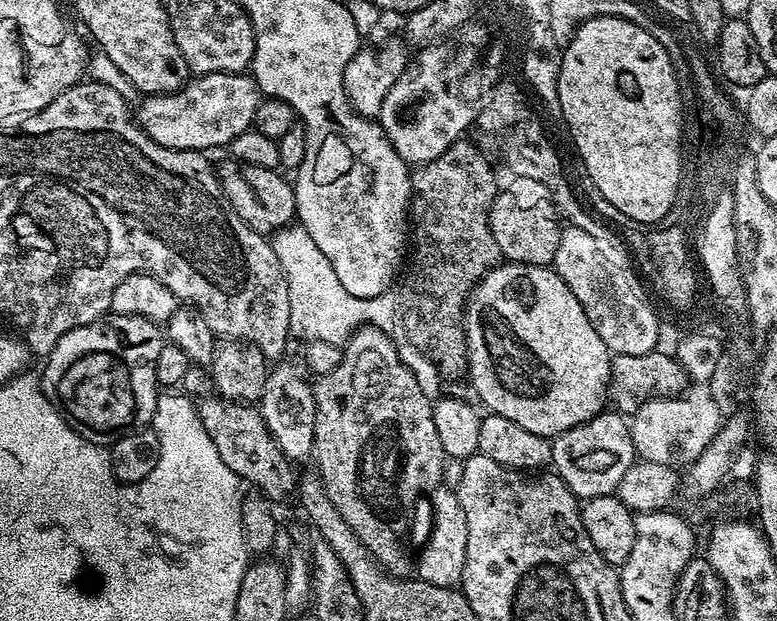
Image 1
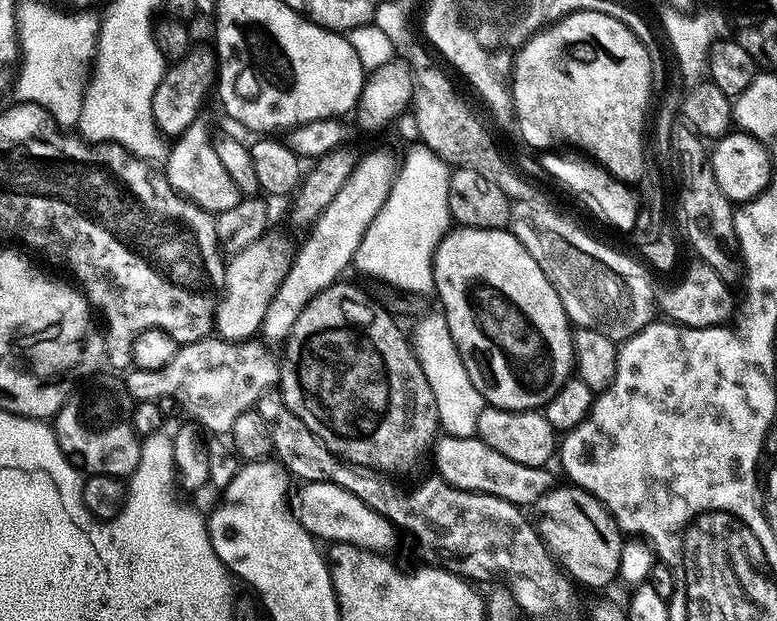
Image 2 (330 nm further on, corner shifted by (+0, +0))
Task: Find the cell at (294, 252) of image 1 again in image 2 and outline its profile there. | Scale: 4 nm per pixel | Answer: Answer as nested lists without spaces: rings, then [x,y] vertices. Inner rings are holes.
[[[429,311],[415,324],[416,333],[411,333],[410,340],[422,366],[422,374],[426,374],[426,382],[430,382],[430,390],[436,399],[437,421],[449,436],[470,438],[477,435],[478,418],[486,405],[474,382],[470,382],[470,374],[466,374],[466,366],[458,354],[458,346],[454,346],[454,338],[450,338],[450,326],[443,311]]]

